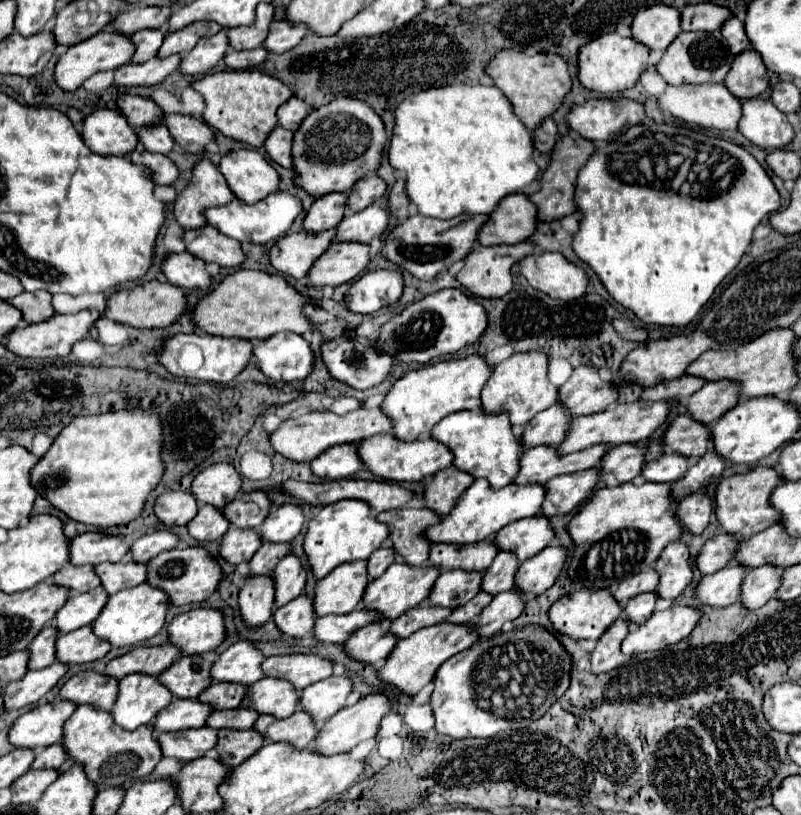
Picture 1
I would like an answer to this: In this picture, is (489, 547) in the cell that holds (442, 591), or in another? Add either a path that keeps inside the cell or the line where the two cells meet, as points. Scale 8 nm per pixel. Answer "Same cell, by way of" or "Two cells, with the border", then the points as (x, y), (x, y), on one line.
Two cells, with the border (443, 569), (450, 570), (462, 568), (470, 571), (484, 571)

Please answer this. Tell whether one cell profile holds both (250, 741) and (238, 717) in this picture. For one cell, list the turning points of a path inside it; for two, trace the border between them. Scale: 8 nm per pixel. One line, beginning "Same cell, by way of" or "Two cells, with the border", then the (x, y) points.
Two cells, with the border (219, 730), (222, 730), (223, 728), (236, 728), (243, 730), (253, 728)

